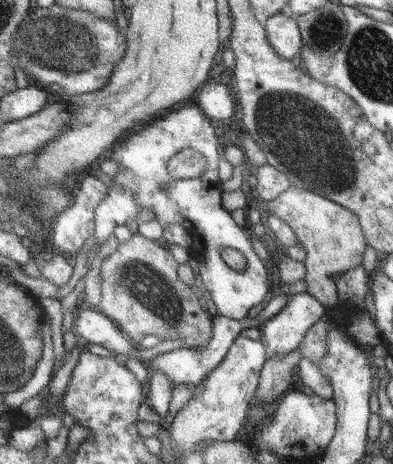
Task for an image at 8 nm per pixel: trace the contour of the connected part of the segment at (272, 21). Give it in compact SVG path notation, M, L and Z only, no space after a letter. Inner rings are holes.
M288 11L267 17L262 24L267 29L268 42L276 54L284 56L286 60L292 60L304 45L299 24Z

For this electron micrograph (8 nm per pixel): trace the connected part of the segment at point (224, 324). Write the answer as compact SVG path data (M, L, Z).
M281 291L275 298L268 302L268 305L255 317L244 317L242 320L232 320L228 317L217 316L217 328L213 329L211 340L207 341L205 346L199 346L195 350L189 350L188 348L180 348L163 353L159 357L159 367L163 374L167 375L169 380L173 381L173 384L192 384L198 386L202 384L205 378L210 375L223 361L234 343L235 338L238 338L240 332L244 328L254 328L267 321L269 318L276 316L280 312L281 308L284 308L288 304L288 298L291 294L288 291Z

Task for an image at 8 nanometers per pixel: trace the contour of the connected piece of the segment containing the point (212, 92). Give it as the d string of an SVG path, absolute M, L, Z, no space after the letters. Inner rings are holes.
M223 82L204 84L196 93L193 102L200 106L200 110L217 122L223 122L224 118L230 118L234 114L234 98L224 86Z

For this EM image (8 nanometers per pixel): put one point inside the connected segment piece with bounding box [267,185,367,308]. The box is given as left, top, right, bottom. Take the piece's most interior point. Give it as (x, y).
(332, 237)

